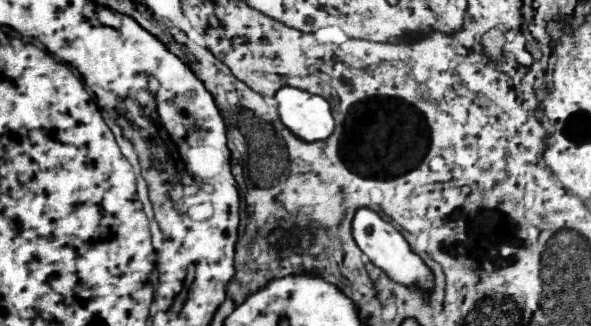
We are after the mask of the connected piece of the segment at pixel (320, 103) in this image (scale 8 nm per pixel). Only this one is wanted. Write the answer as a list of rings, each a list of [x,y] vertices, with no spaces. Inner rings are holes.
[[[283,86],[277,90],[275,100],[279,104],[281,122],[301,140],[315,142],[331,136],[333,116],[325,98],[293,86]]]

